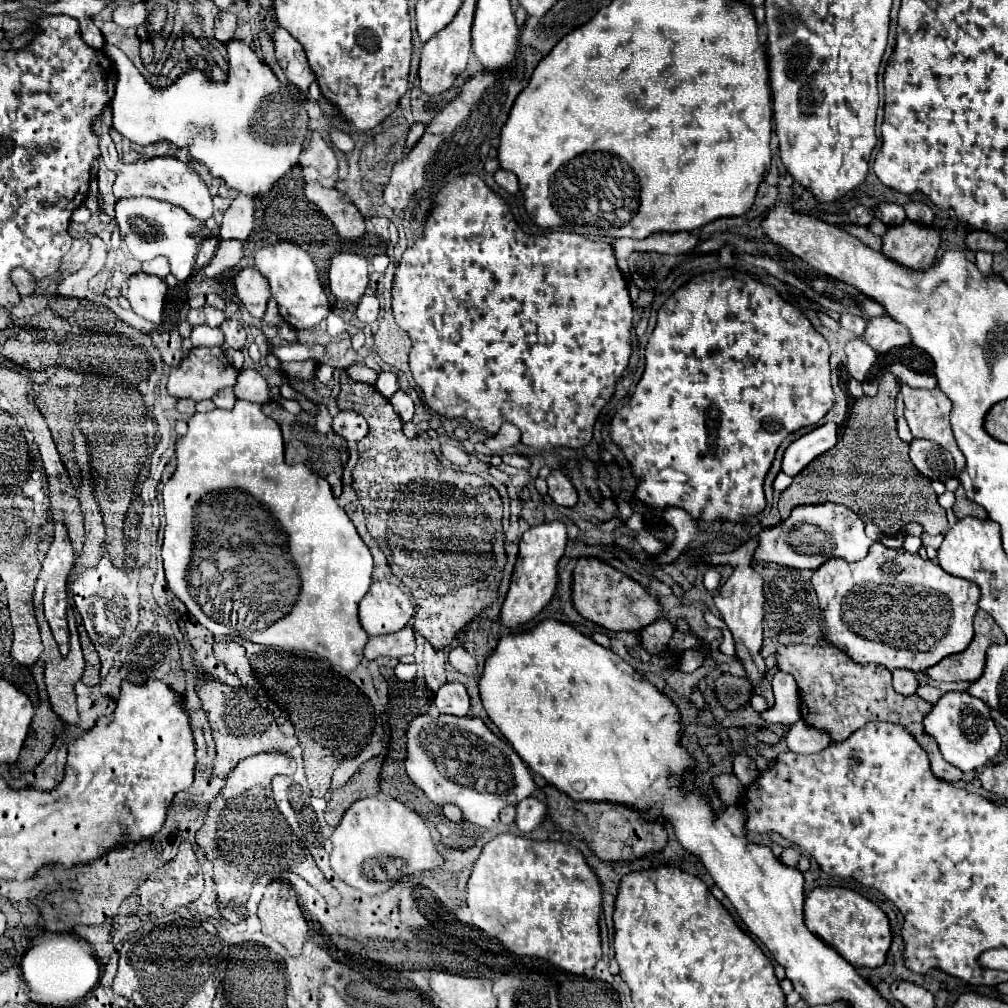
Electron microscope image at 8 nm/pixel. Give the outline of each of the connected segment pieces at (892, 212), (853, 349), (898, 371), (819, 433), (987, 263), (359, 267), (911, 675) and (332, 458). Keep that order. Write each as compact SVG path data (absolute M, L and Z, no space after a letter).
M877 204L877 206L873 208L873 212L875 212L875 216L879 216L879 220L885 222L887 226L899 226L899 224L903 224L903 222L907 220L905 210L903 210L901 206L897 206L897 204Z
M853 338L853 340L849 340L847 346L845 346L845 354L847 354L849 374L851 374L855 380L863 382L865 376L869 374L871 366L873 366L875 360L877 360L875 350L873 350L867 342L863 342L863 340L859 340L859 338Z
M899 363L888 365L887 367L896 378L899 378L899 382L909 384L911 388L929 388L929 390L931 390L931 388L937 386L935 374L921 374L919 372L914 372Z
M825 422L809 434L795 440L783 454L783 472L797 476L813 458L831 450L837 444L837 424Z
M977 252L977 258L975 258L975 264L979 270L983 270L985 276L991 276L991 262L993 262L993 254L991 252Z
M337 252L329 268L329 288L337 300L357 304L367 288L367 260L359 254Z
M895 670L893 672L893 688L899 692L899 694L915 694L917 688L919 688L919 682L917 682L917 674L915 672L909 672L909 670Z
M263 404L263 412L269 418L277 420L277 424L281 426L283 440L285 440L285 462L287 464L303 462L315 474L325 478L331 484L333 496L339 498L341 496L343 466L347 464L349 452L347 452L347 442L331 430L331 416L329 416L327 408L319 406L319 414L317 416L309 416L307 412L301 412L301 414L295 416L295 414L289 414L285 408L281 408L277 404Z

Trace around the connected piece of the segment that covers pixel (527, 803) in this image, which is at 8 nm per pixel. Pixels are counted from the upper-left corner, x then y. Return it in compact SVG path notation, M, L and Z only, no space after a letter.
M529 796L517 804L517 828L521 832L531 832L535 830L547 816L547 806L541 798Z

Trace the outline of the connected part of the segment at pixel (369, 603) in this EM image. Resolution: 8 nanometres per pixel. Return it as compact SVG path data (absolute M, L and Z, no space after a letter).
M373 582L359 604L361 626L369 636L391 634L409 624L415 606L403 590L391 582Z

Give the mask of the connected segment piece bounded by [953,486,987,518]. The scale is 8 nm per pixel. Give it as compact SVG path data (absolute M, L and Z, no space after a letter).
M961 486L955 490L955 506L953 506L953 512L955 512L957 518L967 518L967 516L987 518L987 512L979 504L967 500L967 496L965 496L965 492L963 492Z

